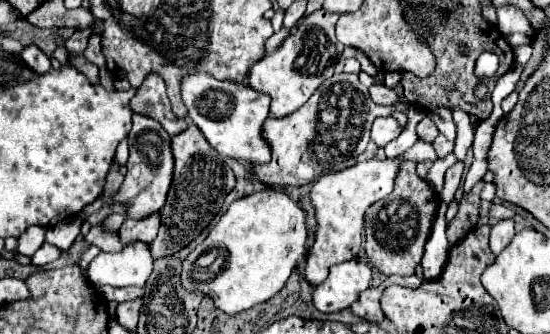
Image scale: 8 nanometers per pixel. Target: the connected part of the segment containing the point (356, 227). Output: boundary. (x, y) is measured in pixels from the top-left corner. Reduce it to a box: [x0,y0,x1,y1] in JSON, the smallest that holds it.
[305,156,399,288]

